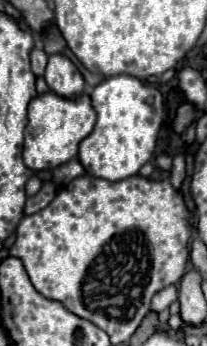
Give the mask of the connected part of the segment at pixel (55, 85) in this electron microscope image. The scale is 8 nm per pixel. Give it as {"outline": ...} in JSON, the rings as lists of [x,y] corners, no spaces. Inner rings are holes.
{"outline":[[[52,55],[48,59],[44,79],[48,87],[60,97],[74,99],[84,95],[84,77],[76,69],[76,65],[64,55]]]}

